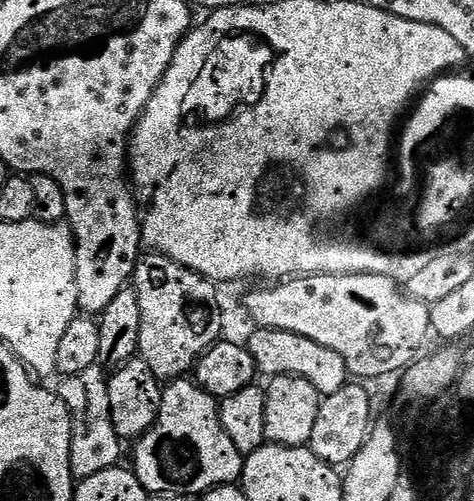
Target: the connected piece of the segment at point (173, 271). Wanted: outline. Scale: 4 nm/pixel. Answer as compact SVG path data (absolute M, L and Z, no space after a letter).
M156 251L146 252L137 258L137 266L133 272L132 288L137 290L139 299L139 347L138 354L145 360L147 367L158 381L168 383L194 372L197 361L210 347L222 340L221 309L217 306L218 286L202 273L175 263L167 255Z

